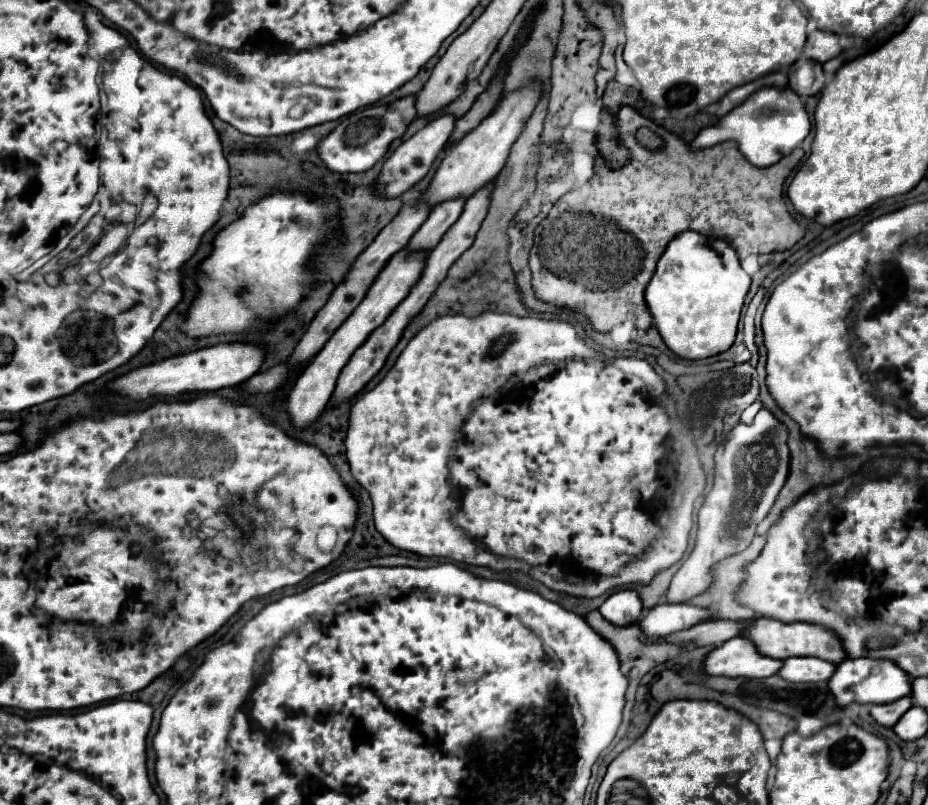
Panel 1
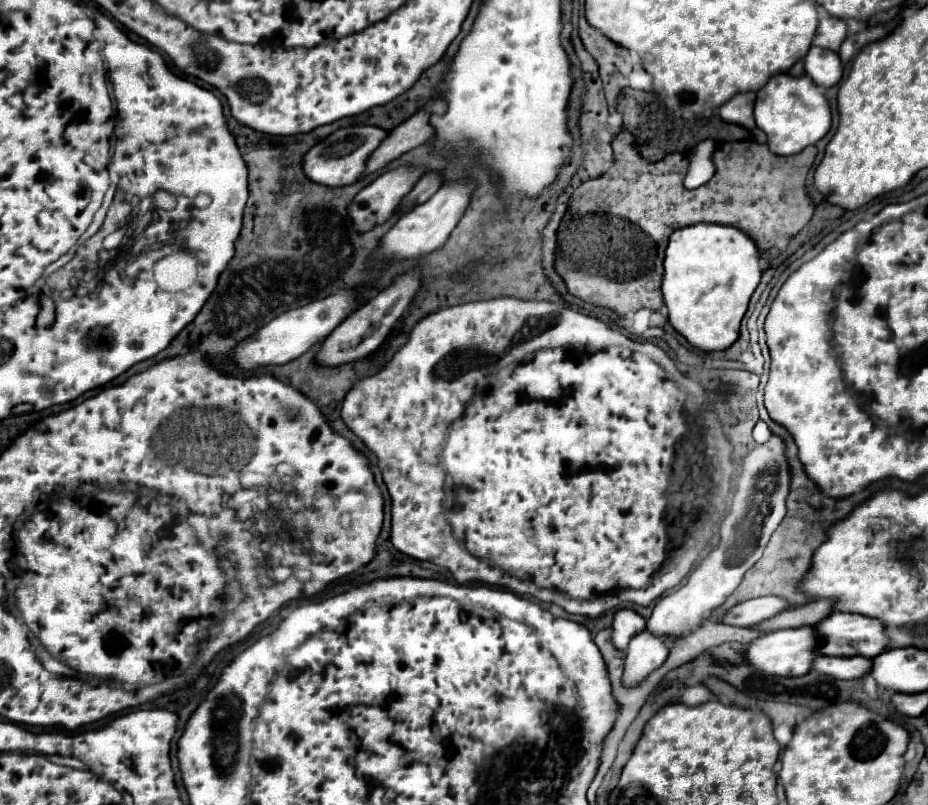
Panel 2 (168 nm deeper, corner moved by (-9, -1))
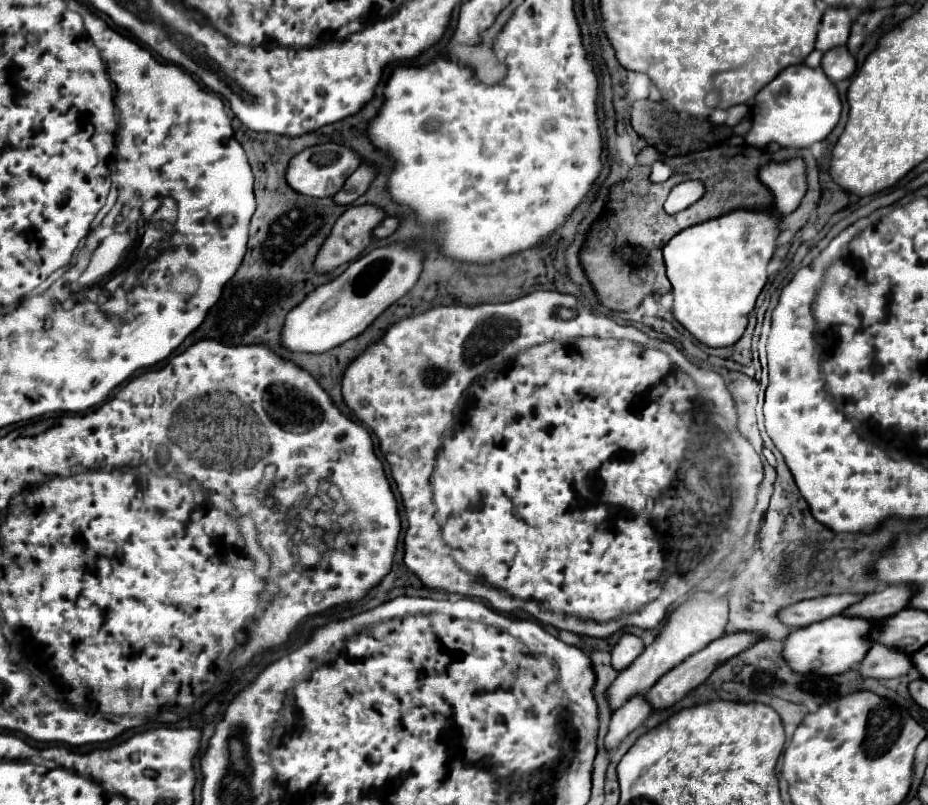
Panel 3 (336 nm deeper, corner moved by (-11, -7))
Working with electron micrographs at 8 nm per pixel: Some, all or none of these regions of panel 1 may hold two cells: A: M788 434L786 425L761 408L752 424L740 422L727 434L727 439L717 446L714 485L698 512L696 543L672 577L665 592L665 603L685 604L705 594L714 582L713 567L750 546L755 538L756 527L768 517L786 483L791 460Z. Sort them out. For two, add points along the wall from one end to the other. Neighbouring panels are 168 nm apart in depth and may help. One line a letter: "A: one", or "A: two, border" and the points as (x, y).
A: one

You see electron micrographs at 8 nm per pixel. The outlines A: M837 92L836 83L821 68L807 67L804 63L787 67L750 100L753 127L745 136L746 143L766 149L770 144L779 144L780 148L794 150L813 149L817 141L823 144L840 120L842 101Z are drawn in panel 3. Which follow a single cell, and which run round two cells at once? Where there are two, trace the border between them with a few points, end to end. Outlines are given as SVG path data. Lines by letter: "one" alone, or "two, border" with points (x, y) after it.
A: one

